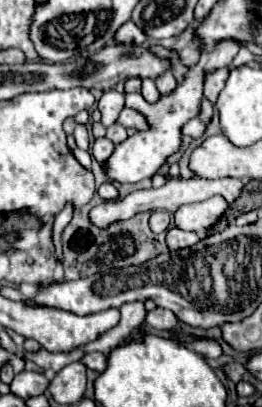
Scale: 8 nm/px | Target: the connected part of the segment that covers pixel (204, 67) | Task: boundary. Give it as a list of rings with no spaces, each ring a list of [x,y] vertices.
[[[219,40],[219,44],[211,52],[201,54],[199,64],[189,70],[189,76],[185,78],[185,82],[179,84],[173,94],[161,96],[157,104],[145,102],[141,92],[127,94],[127,108],[135,108],[137,112],[145,114],[149,120],[149,130],[135,132],[125,142],[115,146],[113,154],[107,158],[107,164],[103,166],[107,178],[113,182],[121,182],[121,184],[133,184],[133,182],[141,182],[143,178],[151,178],[153,174],[157,174],[159,168],[165,164],[167,156],[177,152],[181,144],[181,126],[199,114],[199,104],[203,100],[203,72],[217,70],[229,64],[237,56],[239,50],[241,50],[241,44],[237,40]]]

